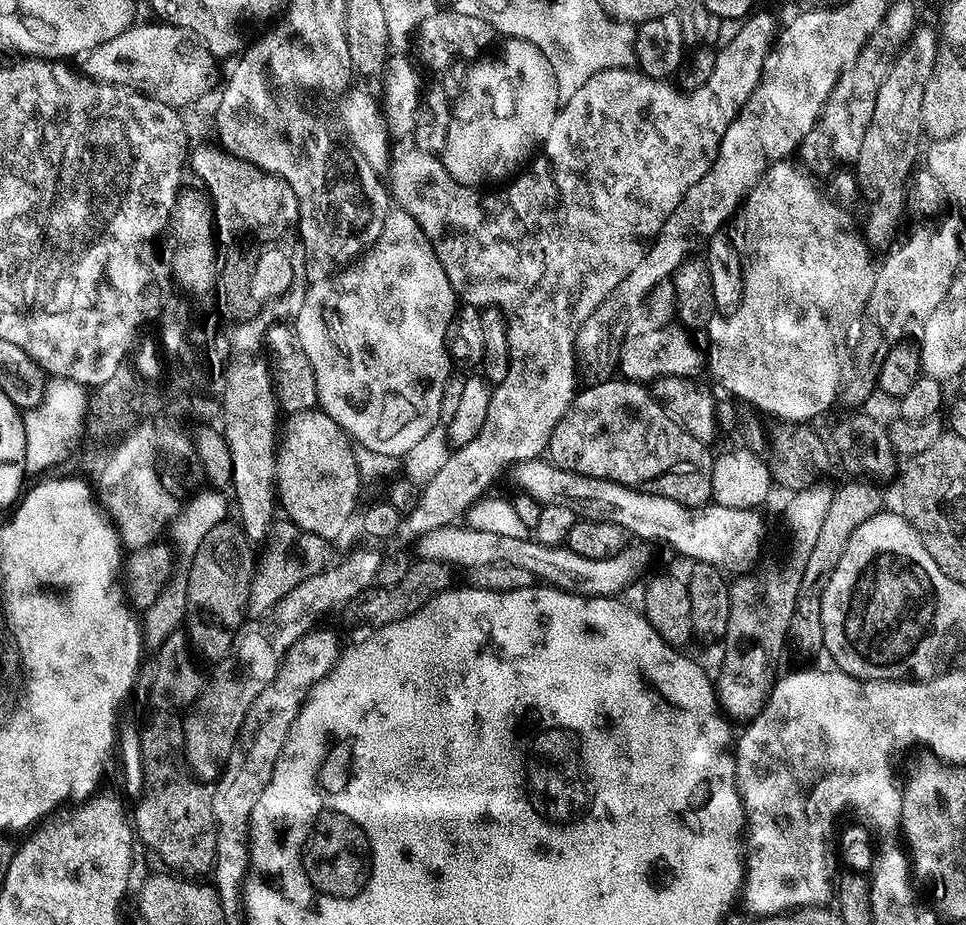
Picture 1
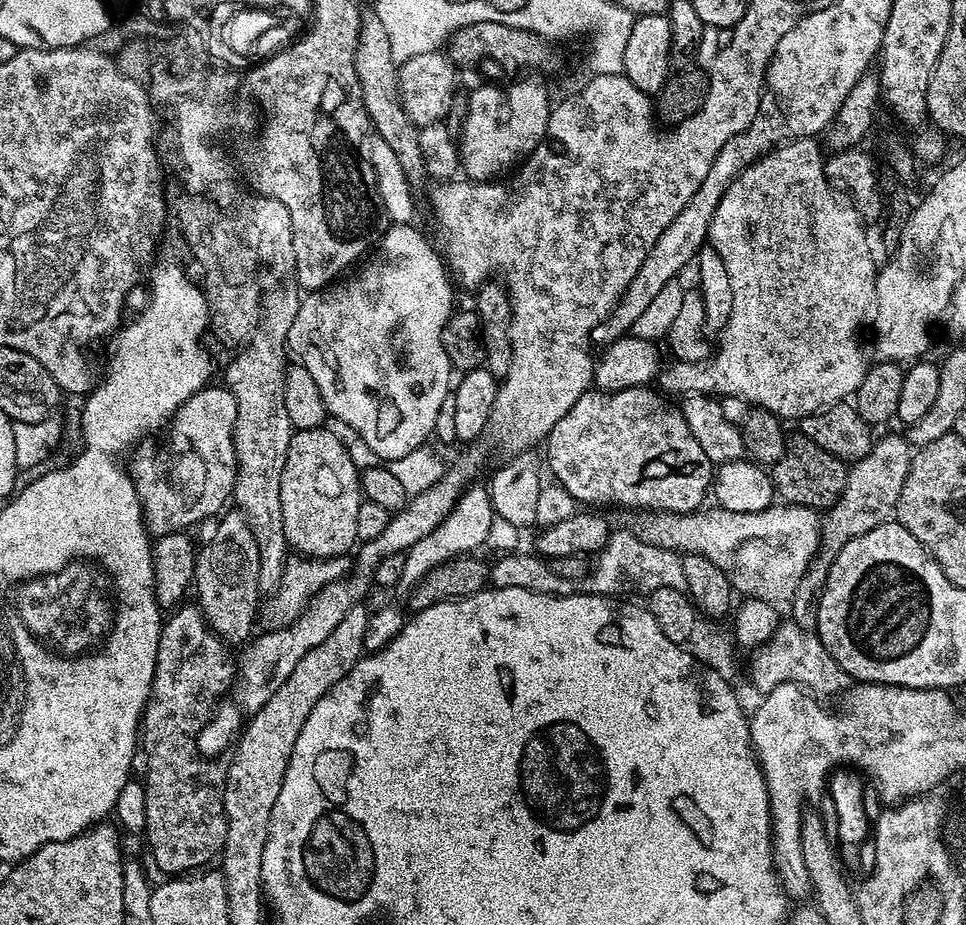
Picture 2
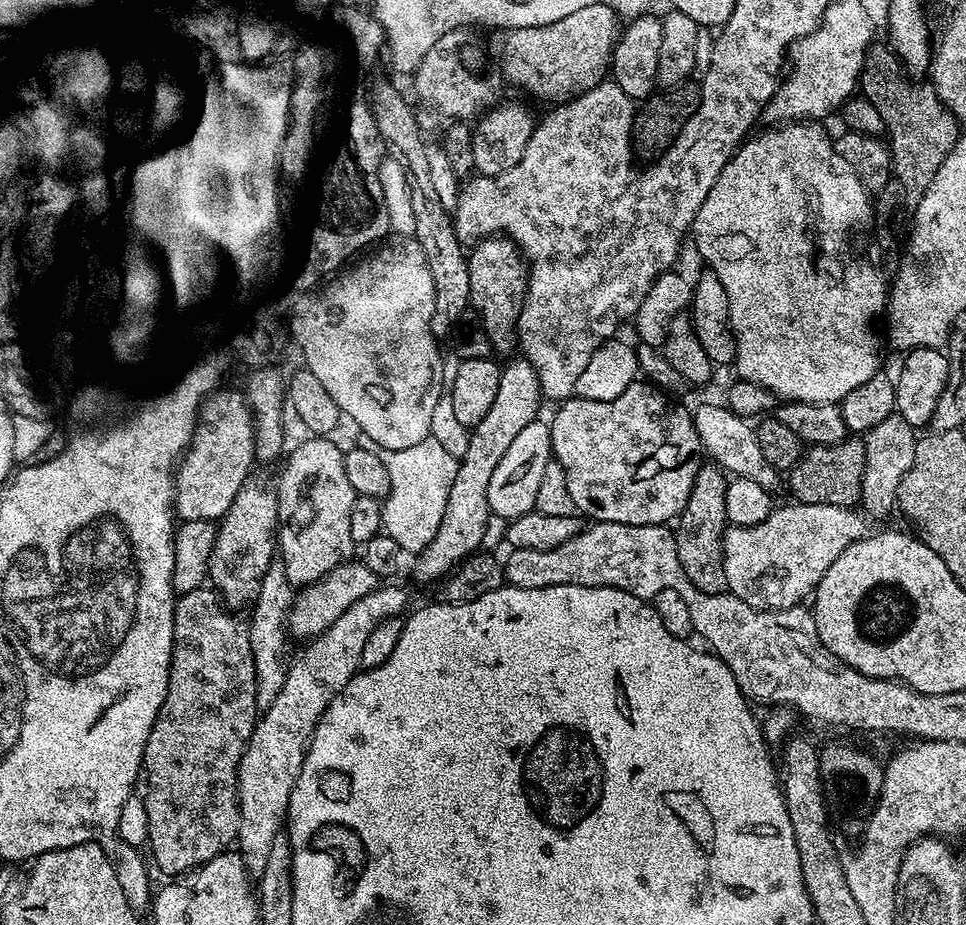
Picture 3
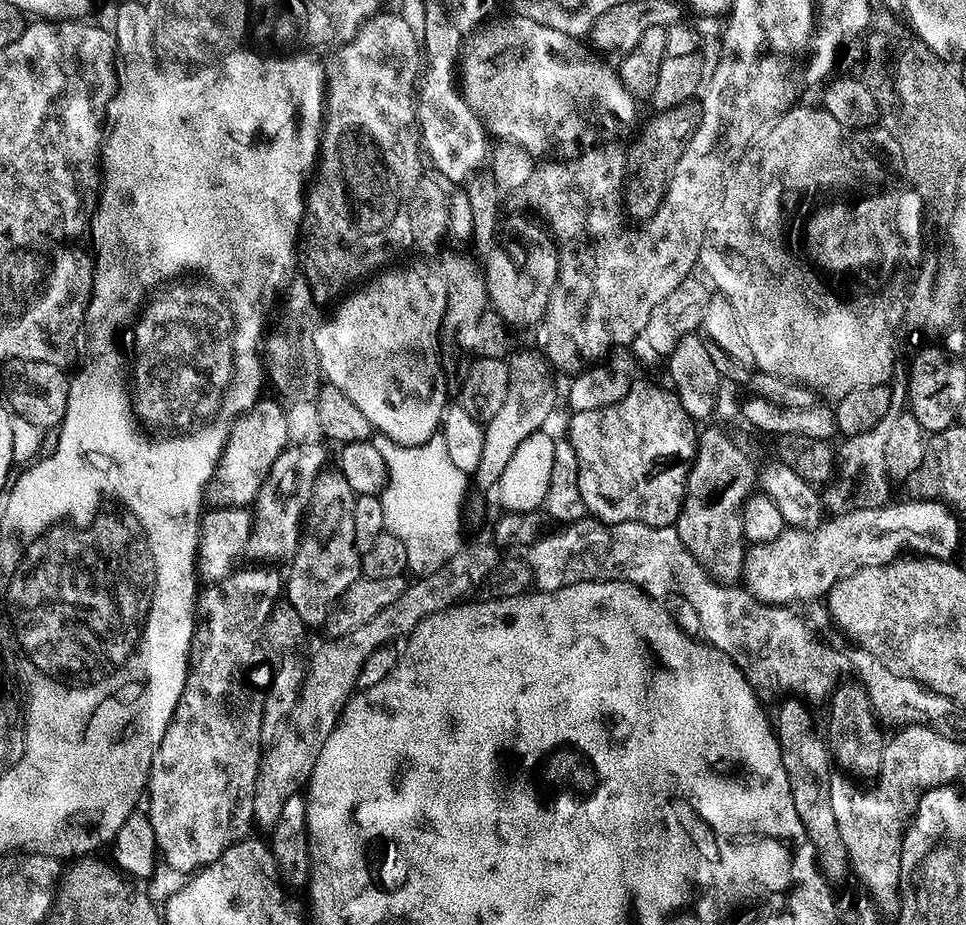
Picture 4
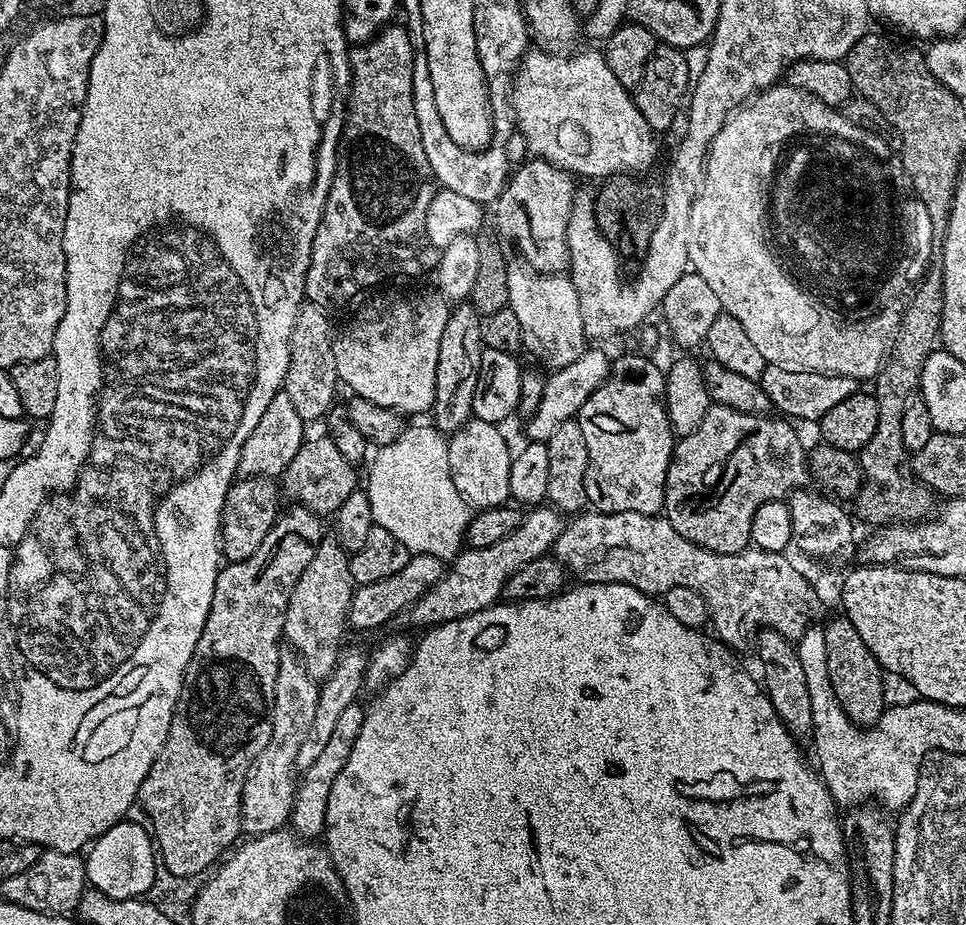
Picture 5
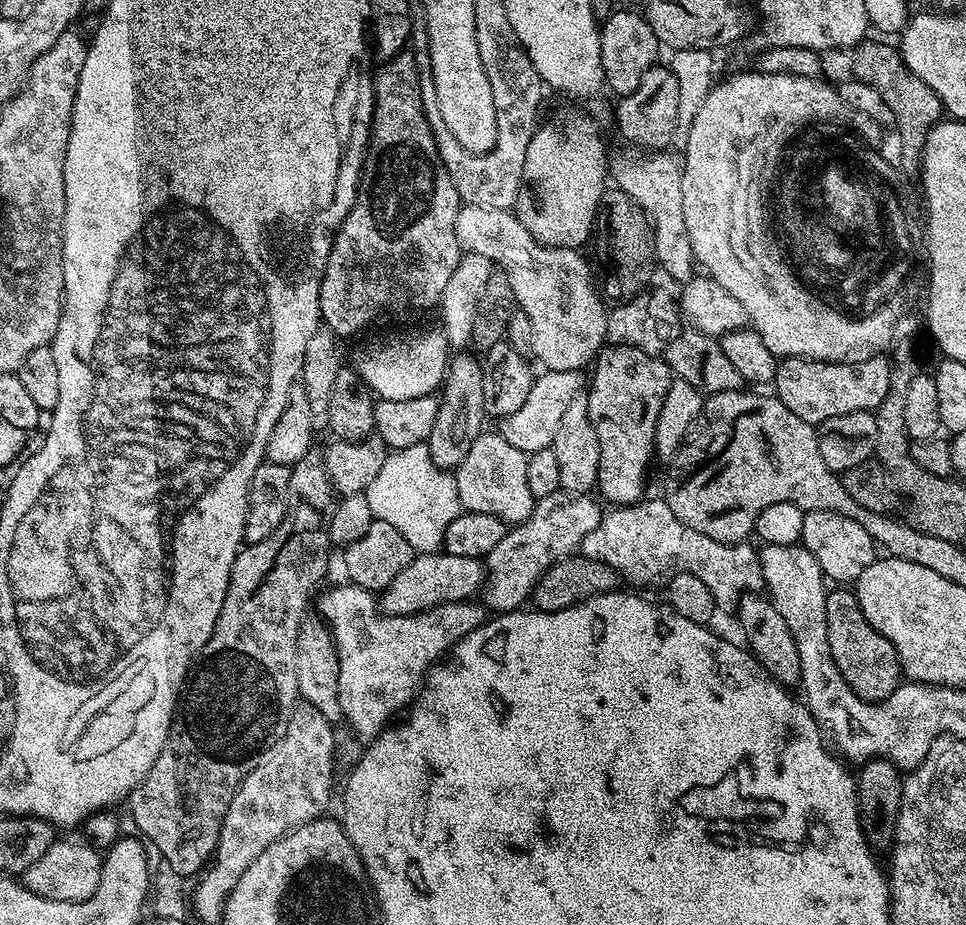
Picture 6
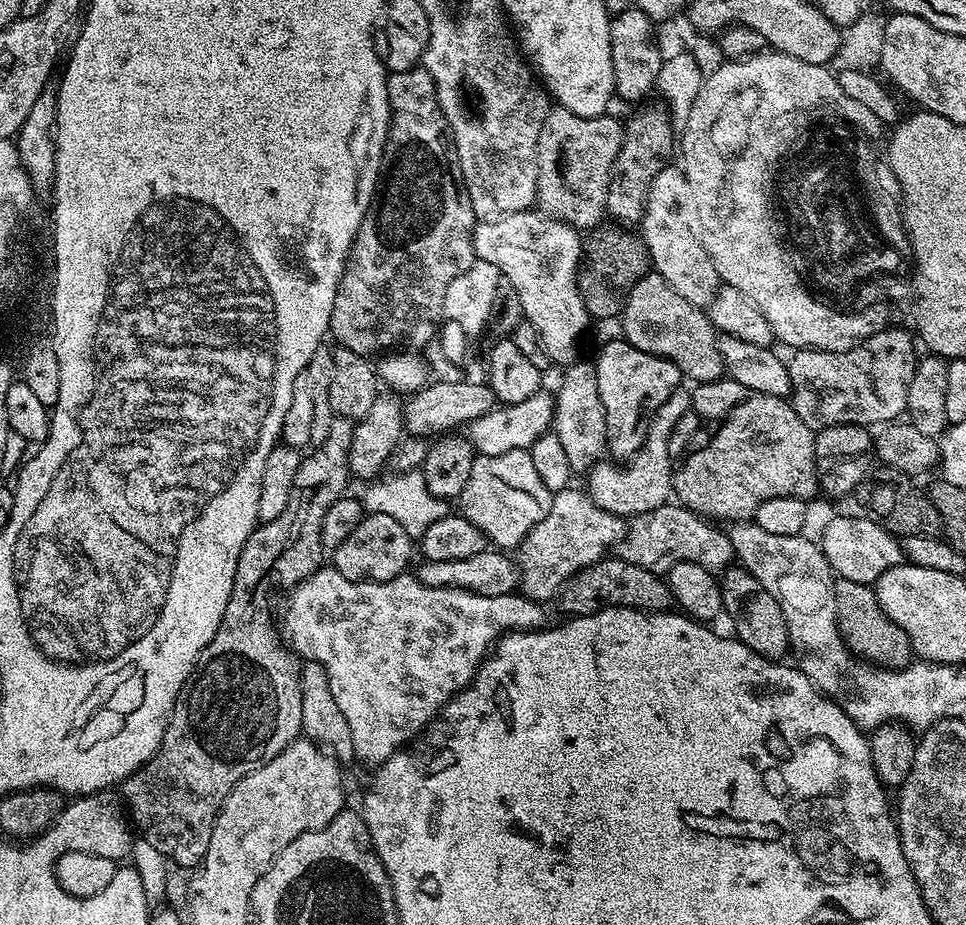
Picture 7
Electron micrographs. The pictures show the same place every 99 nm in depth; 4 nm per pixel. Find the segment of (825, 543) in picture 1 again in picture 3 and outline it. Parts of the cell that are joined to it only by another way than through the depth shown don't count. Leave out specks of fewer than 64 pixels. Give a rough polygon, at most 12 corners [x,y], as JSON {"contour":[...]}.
{"contour":[[895,414],[867,432],[859,507],[888,516],[917,429]]}

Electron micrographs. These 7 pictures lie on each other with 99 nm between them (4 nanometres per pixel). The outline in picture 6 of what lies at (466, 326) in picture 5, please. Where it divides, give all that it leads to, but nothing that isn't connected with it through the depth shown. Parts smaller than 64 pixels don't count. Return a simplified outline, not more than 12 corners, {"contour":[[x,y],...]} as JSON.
{"contour":[[471,351],[449,359],[426,441],[455,470],[486,428],[484,373]]}

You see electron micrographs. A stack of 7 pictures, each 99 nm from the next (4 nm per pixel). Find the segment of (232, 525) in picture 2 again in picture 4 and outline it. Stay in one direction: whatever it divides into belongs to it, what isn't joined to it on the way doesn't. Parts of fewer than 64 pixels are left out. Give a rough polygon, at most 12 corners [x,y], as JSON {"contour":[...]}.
{"contour":[[320,444],[284,449],[256,494],[244,556],[295,549],[306,492],[325,471]]}

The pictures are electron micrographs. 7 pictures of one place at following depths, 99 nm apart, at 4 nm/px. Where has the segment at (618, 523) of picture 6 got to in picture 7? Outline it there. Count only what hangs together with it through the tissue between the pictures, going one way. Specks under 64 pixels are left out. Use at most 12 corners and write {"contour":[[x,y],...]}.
{"contour":[[669,502],[627,521],[621,560],[657,574],[733,563],[727,533]]}

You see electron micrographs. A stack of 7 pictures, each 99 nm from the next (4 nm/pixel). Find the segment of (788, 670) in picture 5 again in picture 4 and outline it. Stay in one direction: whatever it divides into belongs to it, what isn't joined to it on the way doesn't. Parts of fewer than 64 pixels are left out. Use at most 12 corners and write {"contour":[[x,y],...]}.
{"contour":[[800,698],[774,712],[794,810],[829,885],[850,876],[830,749]]}

